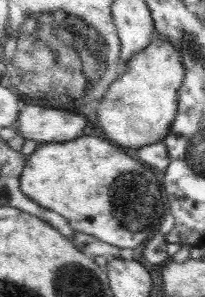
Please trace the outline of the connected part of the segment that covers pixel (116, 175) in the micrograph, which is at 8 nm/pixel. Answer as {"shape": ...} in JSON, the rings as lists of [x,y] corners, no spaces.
{"shape":[[[77,137],[66,142],[41,142],[28,157],[19,176],[20,189],[25,197],[61,215],[78,232],[118,249],[135,250],[155,234],[155,225],[161,223],[166,198],[150,167],[125,155],[115,145],[99,137]]]}

